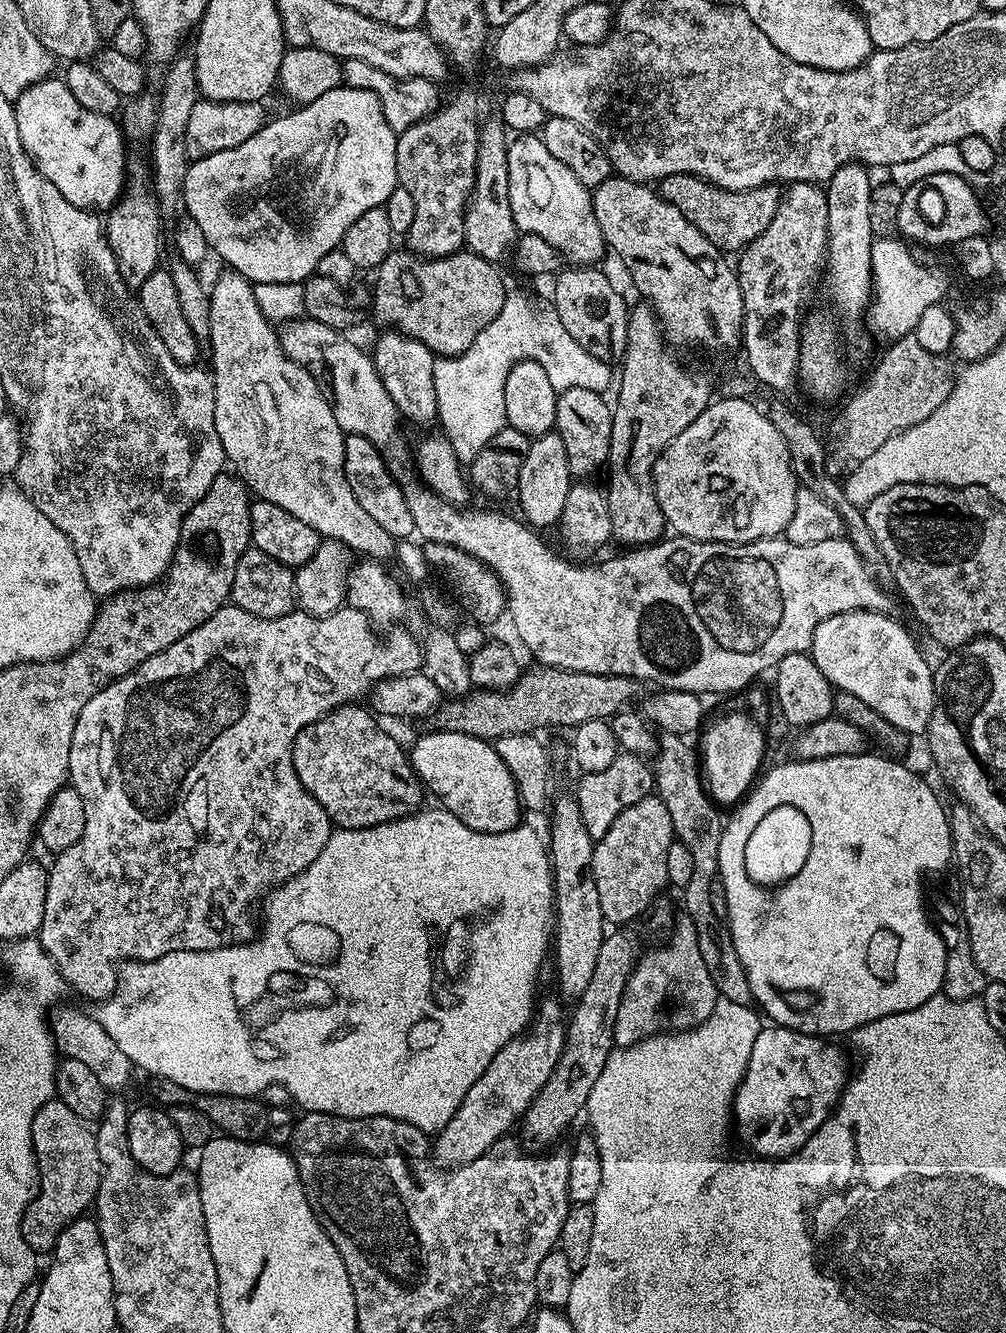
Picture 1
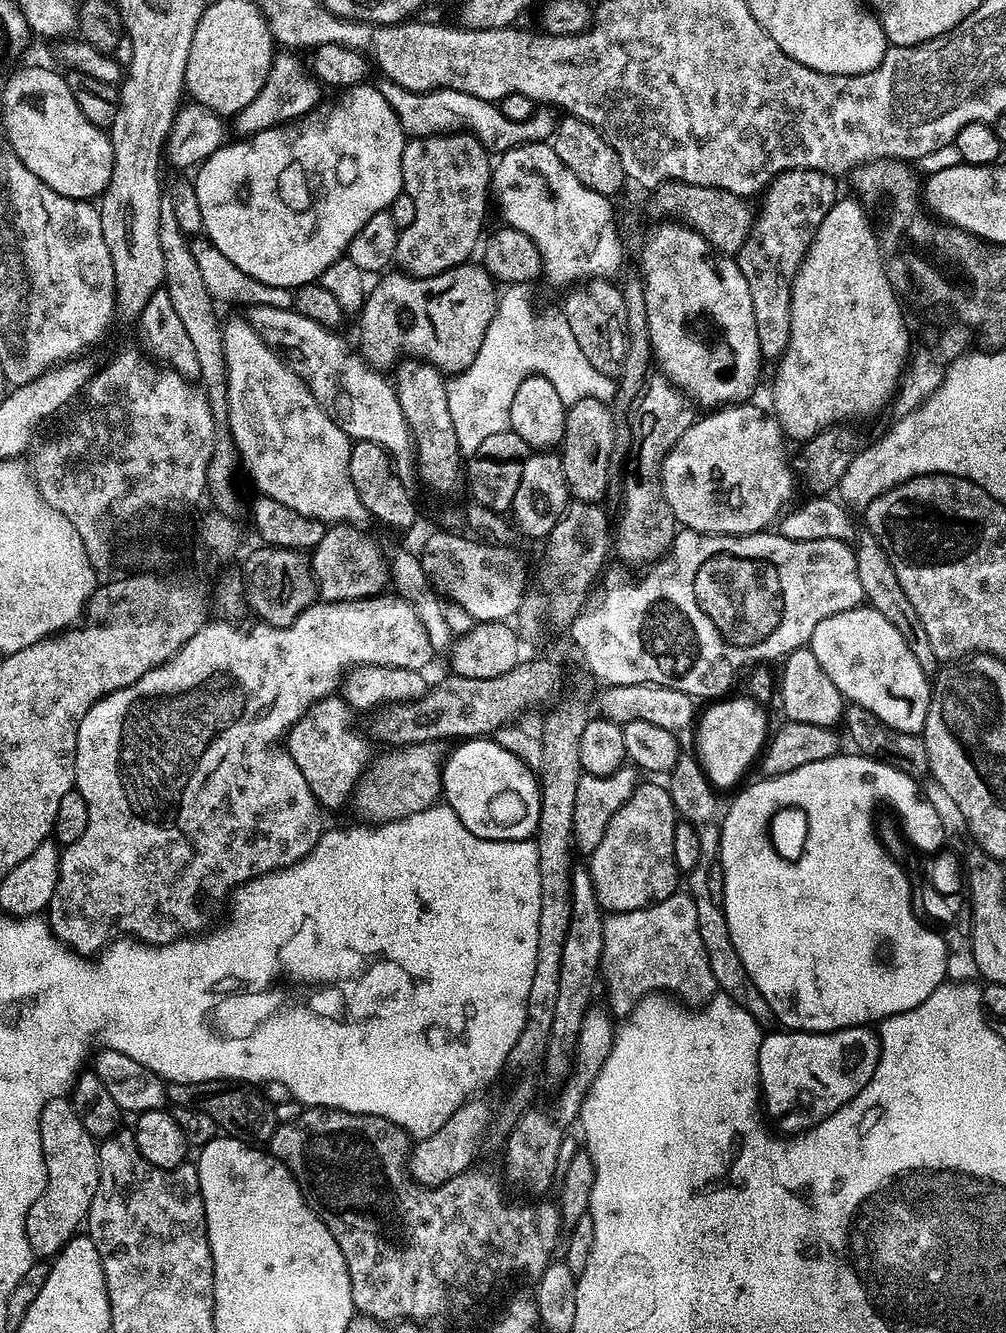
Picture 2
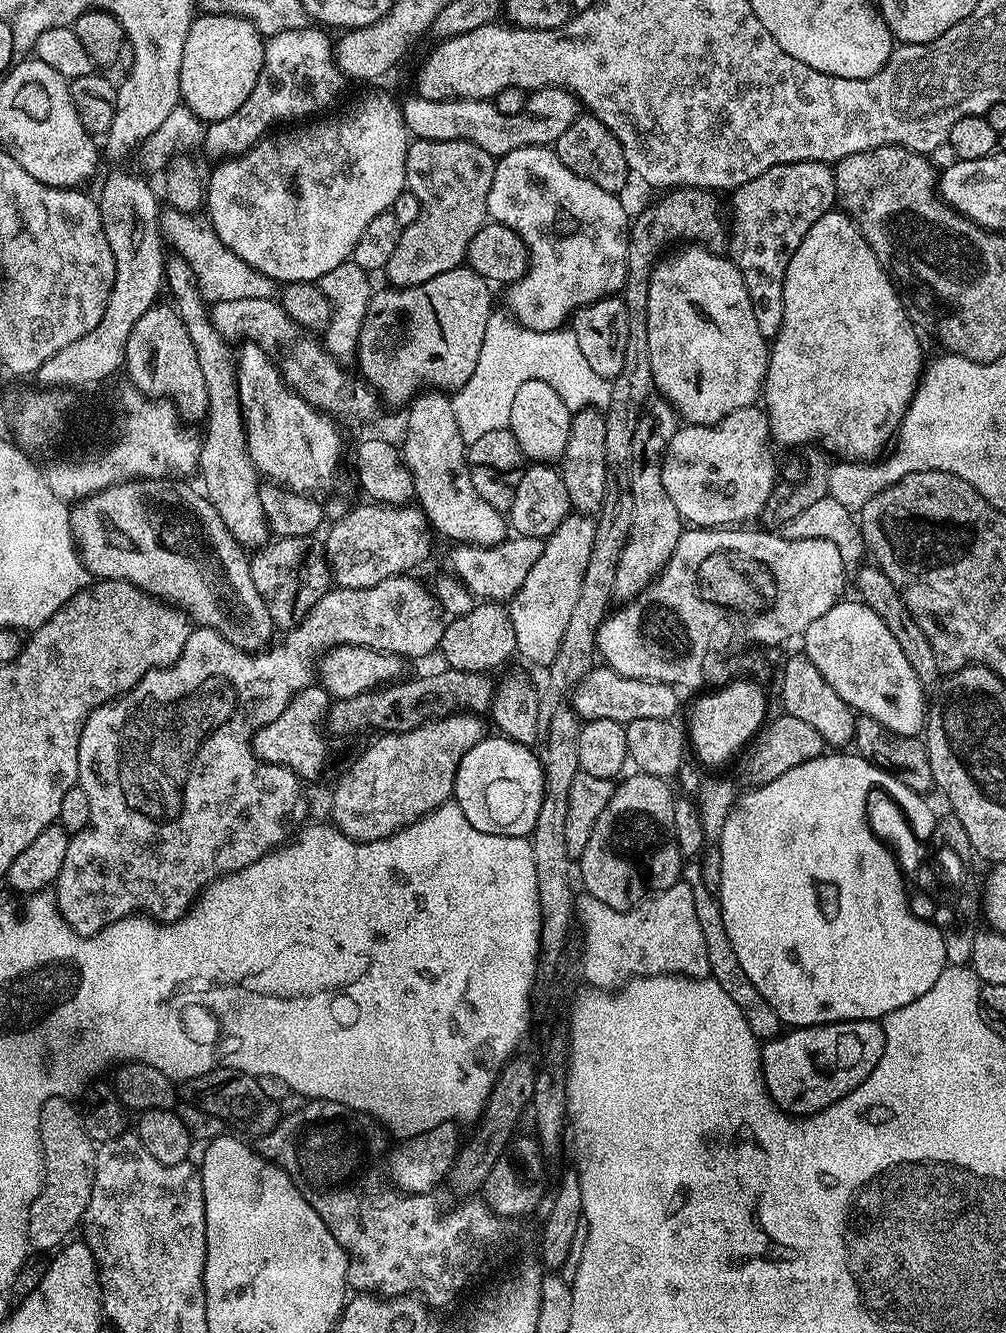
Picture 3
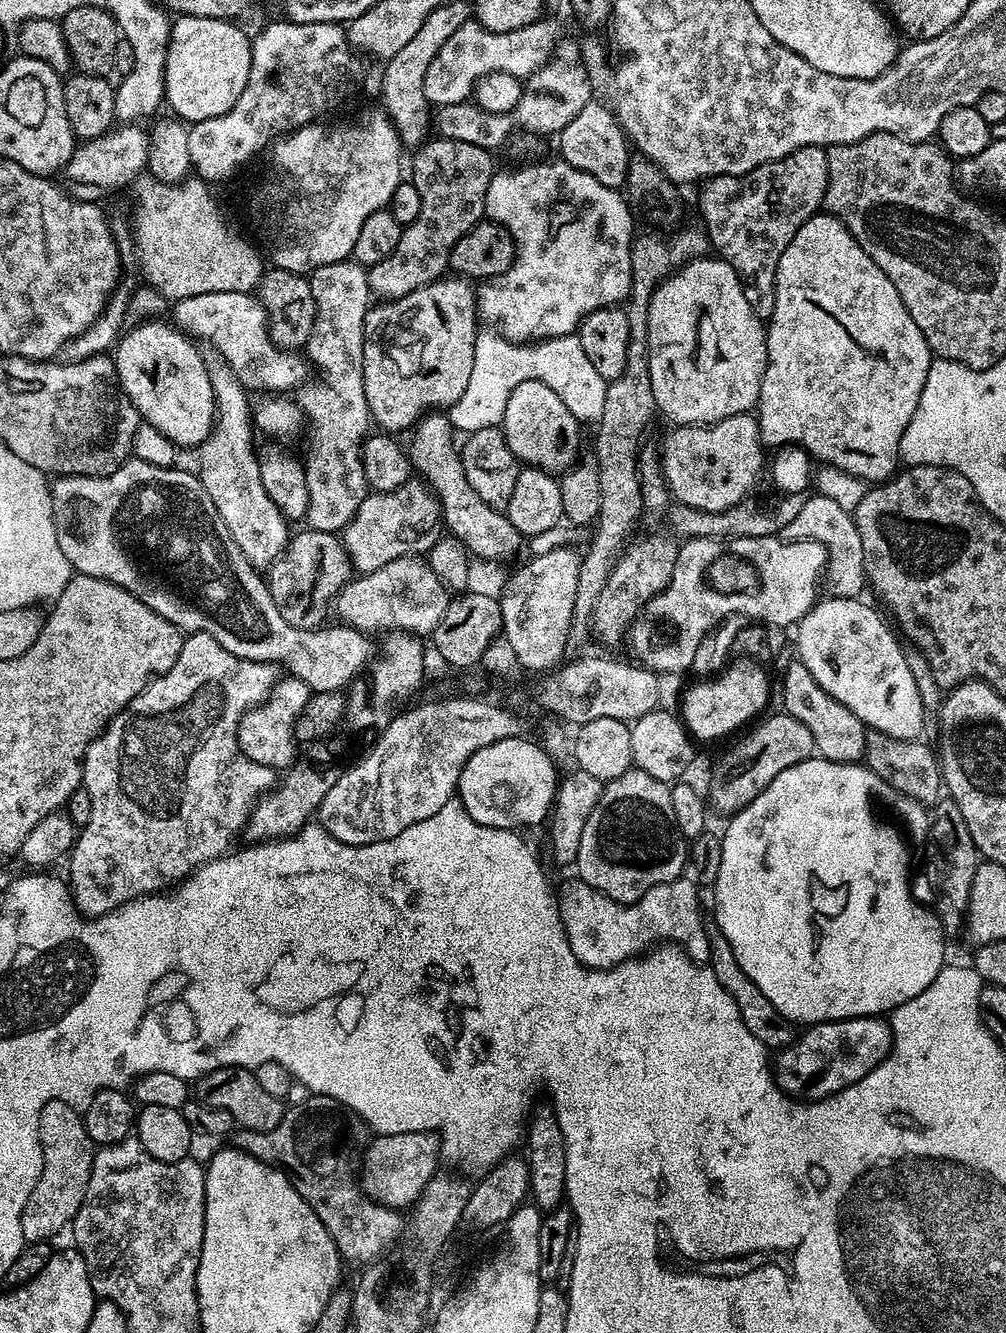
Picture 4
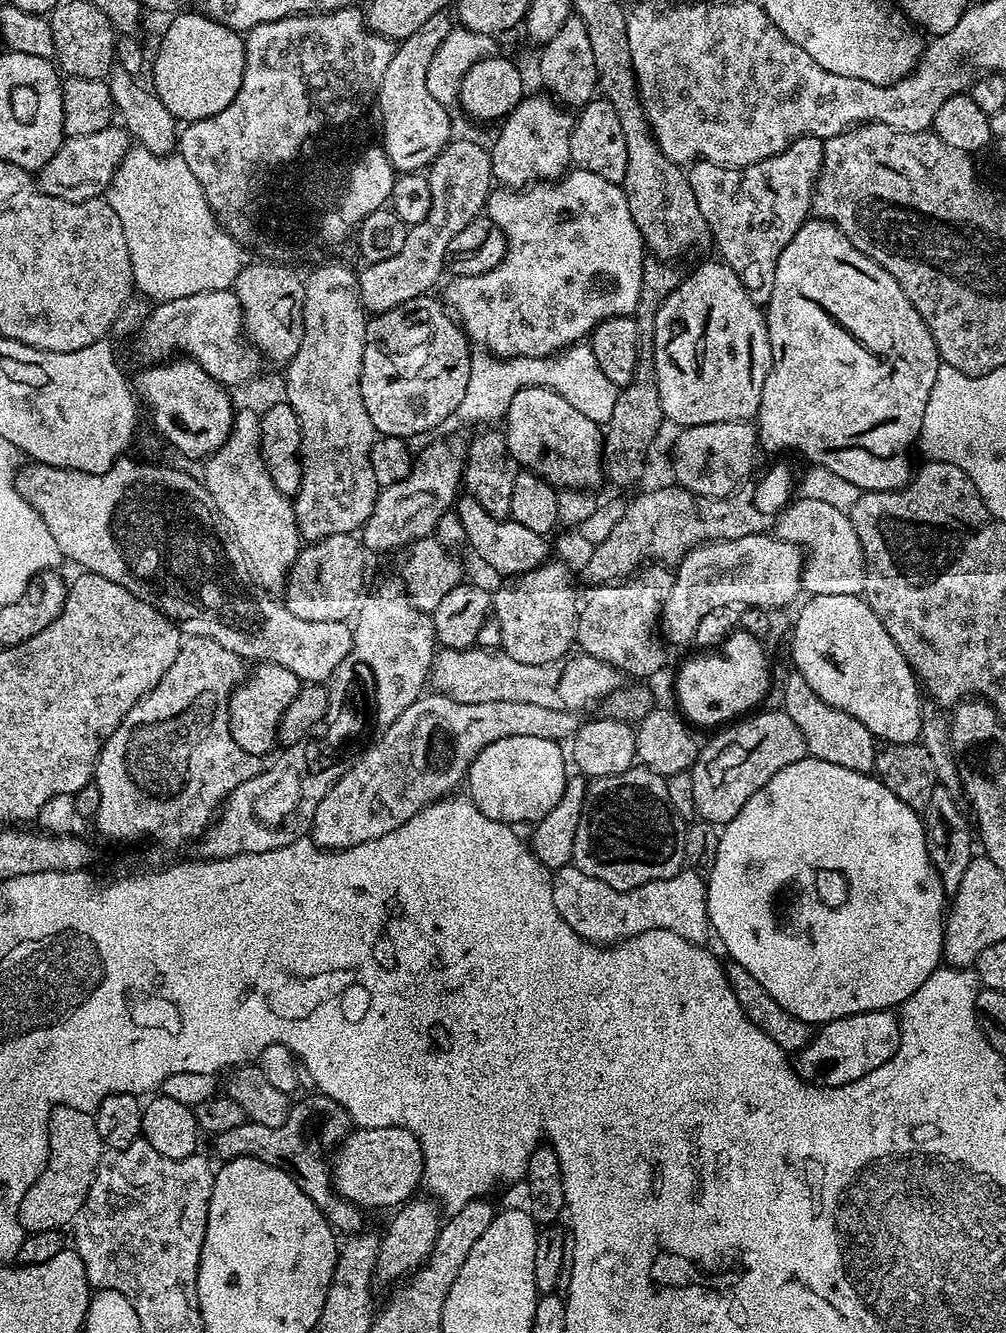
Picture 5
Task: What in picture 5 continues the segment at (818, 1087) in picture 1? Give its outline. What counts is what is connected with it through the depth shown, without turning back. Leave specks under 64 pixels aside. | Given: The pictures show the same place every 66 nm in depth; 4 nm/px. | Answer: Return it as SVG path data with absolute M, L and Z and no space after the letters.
M892 1010L882 1012L863 1012L846 1018L831 1020L813 1035L812 1043L798 1053L802 1079L826 1088L837 1088L854 1082L870 1070L878 1070L898 1050L900 1041L900 1021Z

